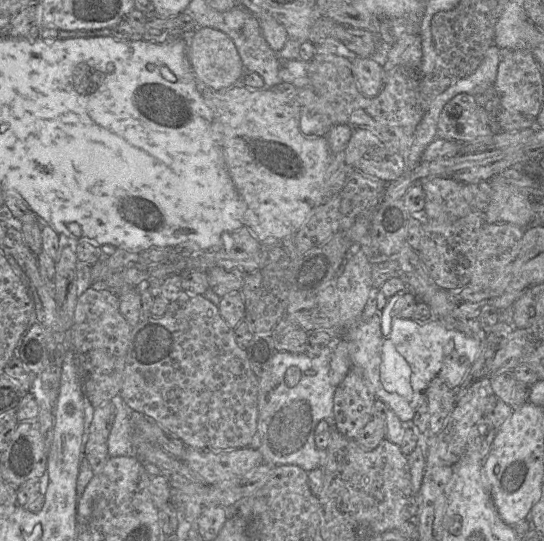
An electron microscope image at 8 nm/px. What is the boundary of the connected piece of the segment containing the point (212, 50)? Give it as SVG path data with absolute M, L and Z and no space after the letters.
M199 27L188 45L188 60L195 77L212 90L226 90L241 81L246 72L232 39L210 27Z

